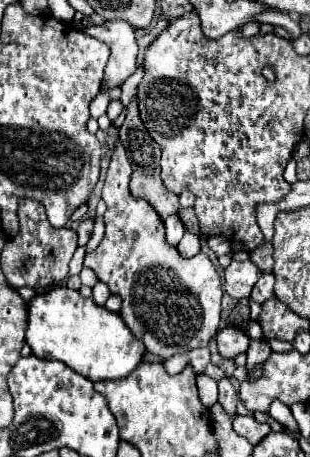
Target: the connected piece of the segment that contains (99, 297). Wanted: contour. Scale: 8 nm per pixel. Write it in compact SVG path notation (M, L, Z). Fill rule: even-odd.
M98 282L94 288L92 288L92 298L94 298L94 302L98 304L98 306L104 306L104 302L106 302L106 298L110 296L110 290L108 290L108 286L104 286L104 282Z

